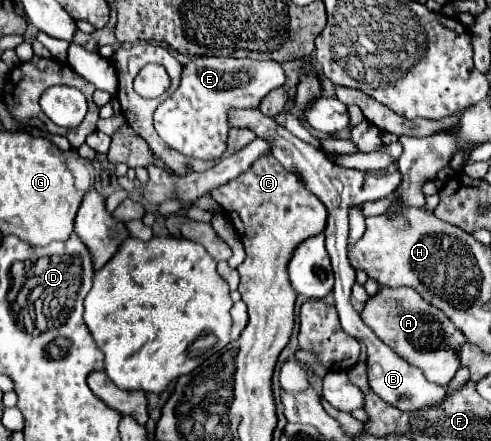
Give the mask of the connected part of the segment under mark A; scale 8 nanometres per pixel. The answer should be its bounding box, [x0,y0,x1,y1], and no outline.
[361,287,467,385]

